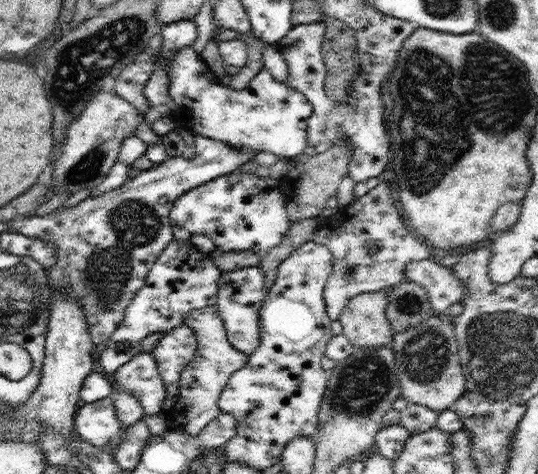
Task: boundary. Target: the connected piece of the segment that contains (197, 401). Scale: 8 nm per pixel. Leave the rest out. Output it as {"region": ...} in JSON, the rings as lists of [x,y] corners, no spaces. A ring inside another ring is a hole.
{"region":[[[215,305],[188,312],[184,324],[196,336],[197,353],[193,356],[193,361],[181,372],[180,391],[173,407],[177,410],[175,422],[178,426],[187,434],[197,436],[221,412],[218,405],[219,397],[233,372],[241,370],[247,364],[248,356],[229,343],[224,322]]]}

